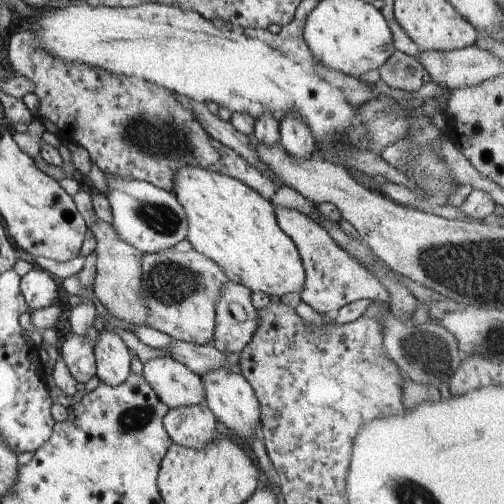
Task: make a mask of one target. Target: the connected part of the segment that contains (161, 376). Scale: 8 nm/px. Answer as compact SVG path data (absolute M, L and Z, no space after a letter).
M156 357L146 361L143 376L154 388L158 398L170 409L201 404L206 396L199 375L170 357Z

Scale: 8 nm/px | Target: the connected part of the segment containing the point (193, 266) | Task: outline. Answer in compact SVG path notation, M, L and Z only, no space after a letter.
M175 247L152 254L142 256L142 286L140 294L144 300L144 306L148 307L148 318L146 325L173 339L192 342L197 345L210 344L214 338L214 326L216 316L216 302L220 298L222 286L228 282L226 274L203 254L192 249L189 252L181 253Z

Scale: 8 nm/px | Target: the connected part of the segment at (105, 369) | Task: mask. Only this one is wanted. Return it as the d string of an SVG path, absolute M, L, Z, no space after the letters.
M102 328L99 333L98 339L92 342L97 366L96 381L118 386L131 372L132 352L115 332Z

